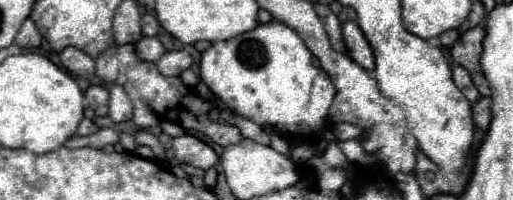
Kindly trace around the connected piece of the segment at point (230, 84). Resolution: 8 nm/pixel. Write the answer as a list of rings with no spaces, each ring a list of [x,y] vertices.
[[[280,20],[258,24],[254,30],[244,32],[232,40],[214,42],[201,54],[200,78],[230,110],[260,124],[264,130],[278,130],[292,134],[302,134],[302,130],[322,128],[336,92],[328,74],[322,68],[314,66],[312,52],[306,48],[300,36],[292,28],[284,26],[284,22]]]

